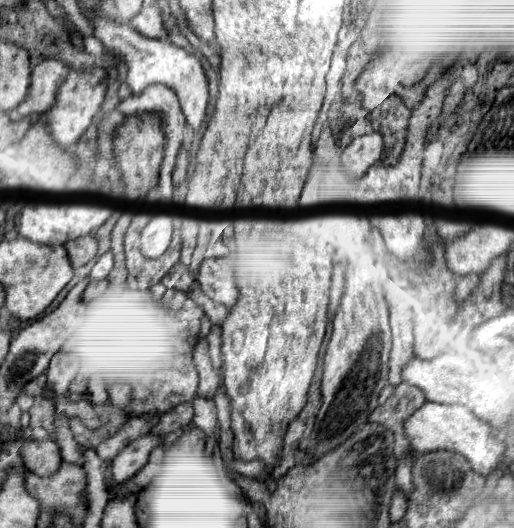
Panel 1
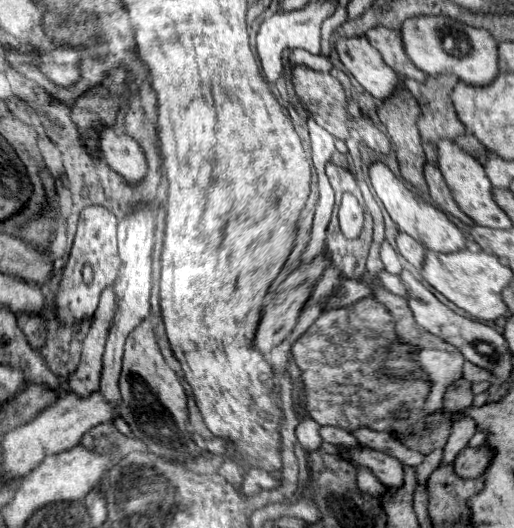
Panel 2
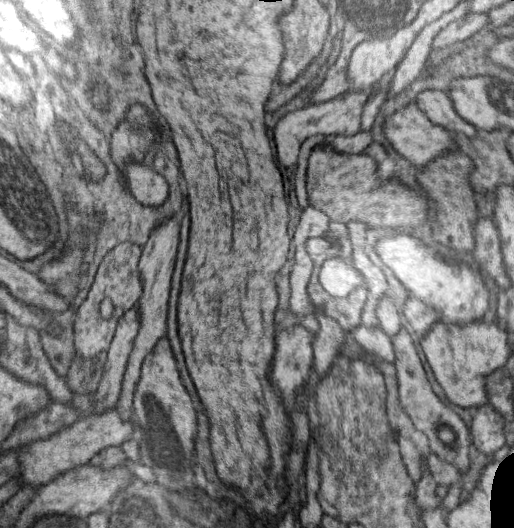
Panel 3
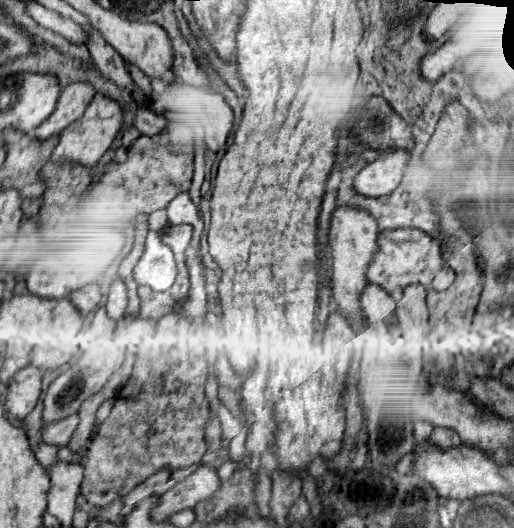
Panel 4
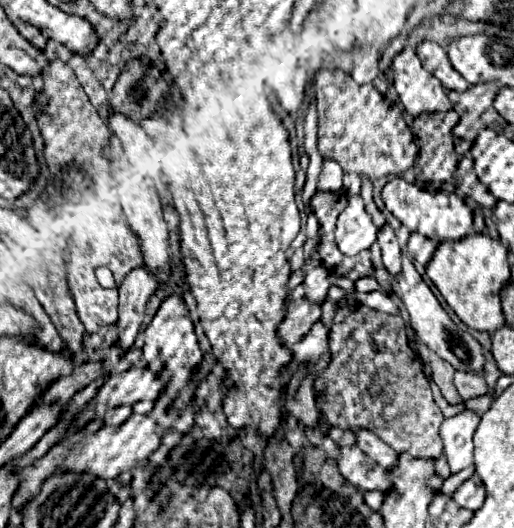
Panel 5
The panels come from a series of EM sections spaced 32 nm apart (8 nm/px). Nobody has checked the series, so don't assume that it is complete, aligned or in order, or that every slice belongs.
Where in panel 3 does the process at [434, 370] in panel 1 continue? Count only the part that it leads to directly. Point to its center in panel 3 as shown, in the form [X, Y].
[41, 462]

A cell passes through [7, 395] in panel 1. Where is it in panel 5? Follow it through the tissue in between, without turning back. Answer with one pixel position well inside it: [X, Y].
[441, 336]

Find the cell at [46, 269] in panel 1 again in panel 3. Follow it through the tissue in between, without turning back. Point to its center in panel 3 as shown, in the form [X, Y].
[460, 360]

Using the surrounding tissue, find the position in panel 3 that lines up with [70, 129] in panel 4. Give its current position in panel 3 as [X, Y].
[444, 131]

